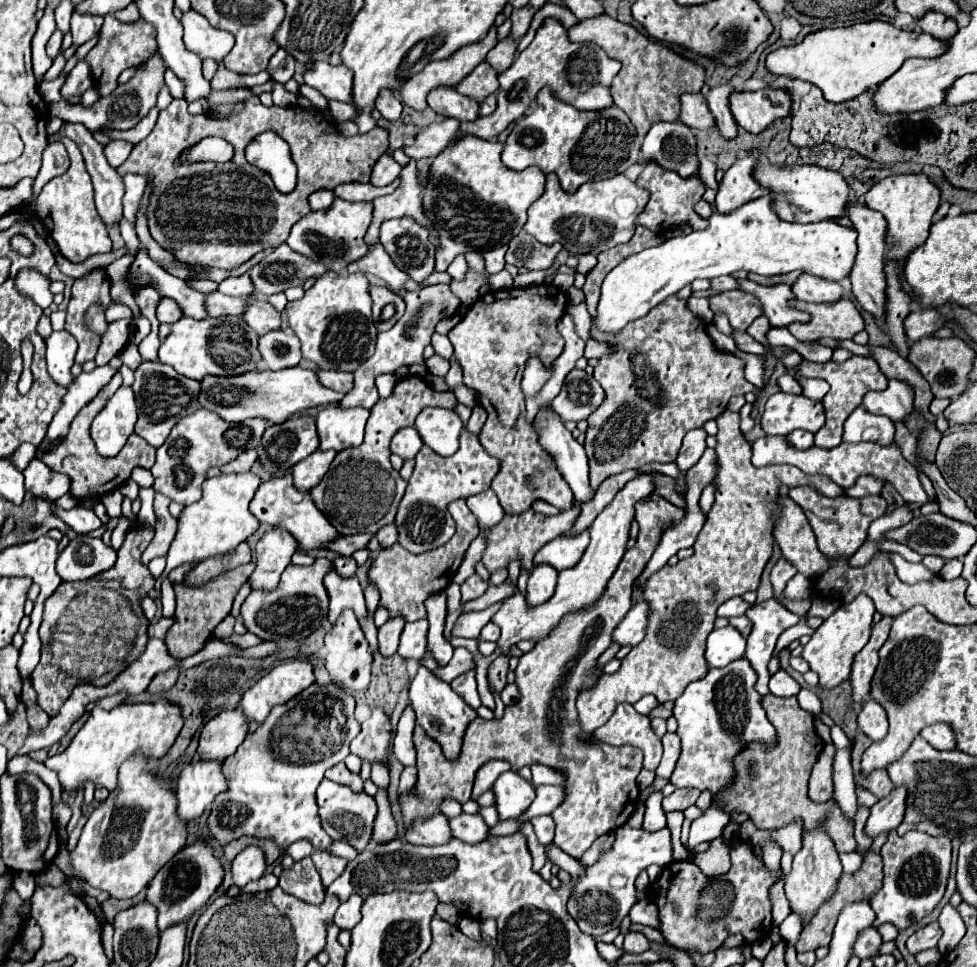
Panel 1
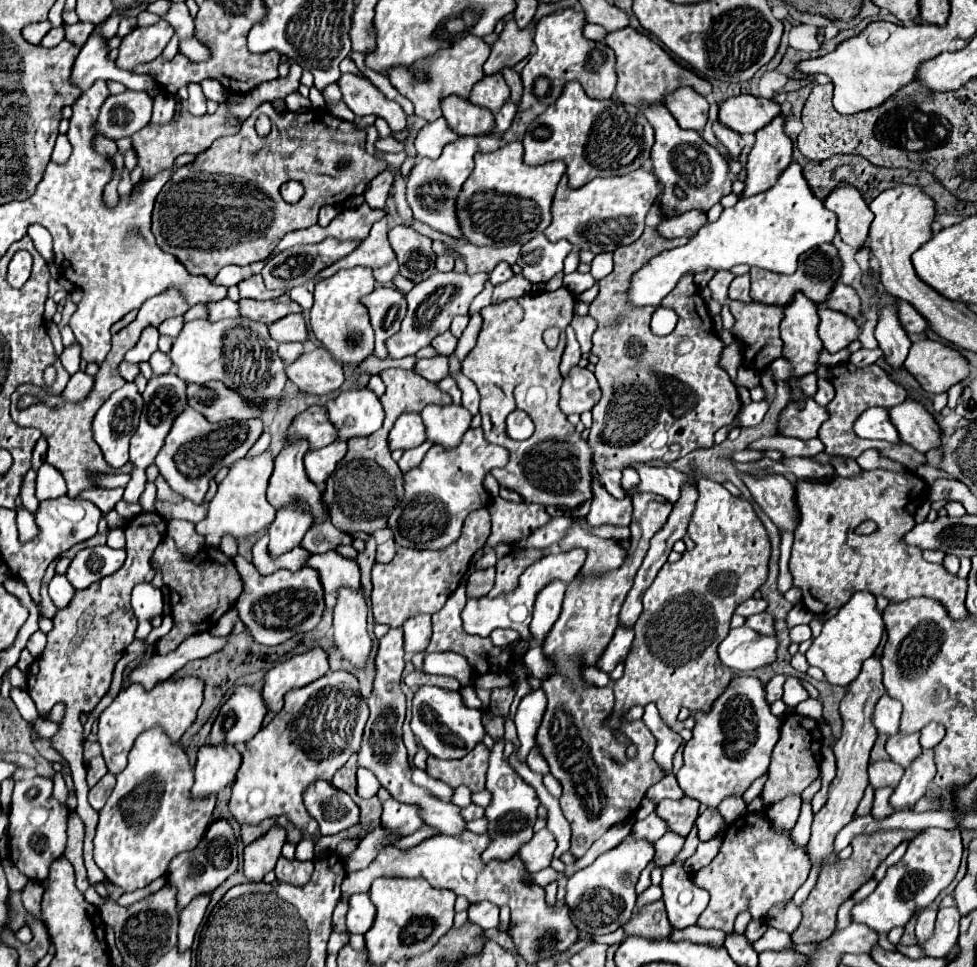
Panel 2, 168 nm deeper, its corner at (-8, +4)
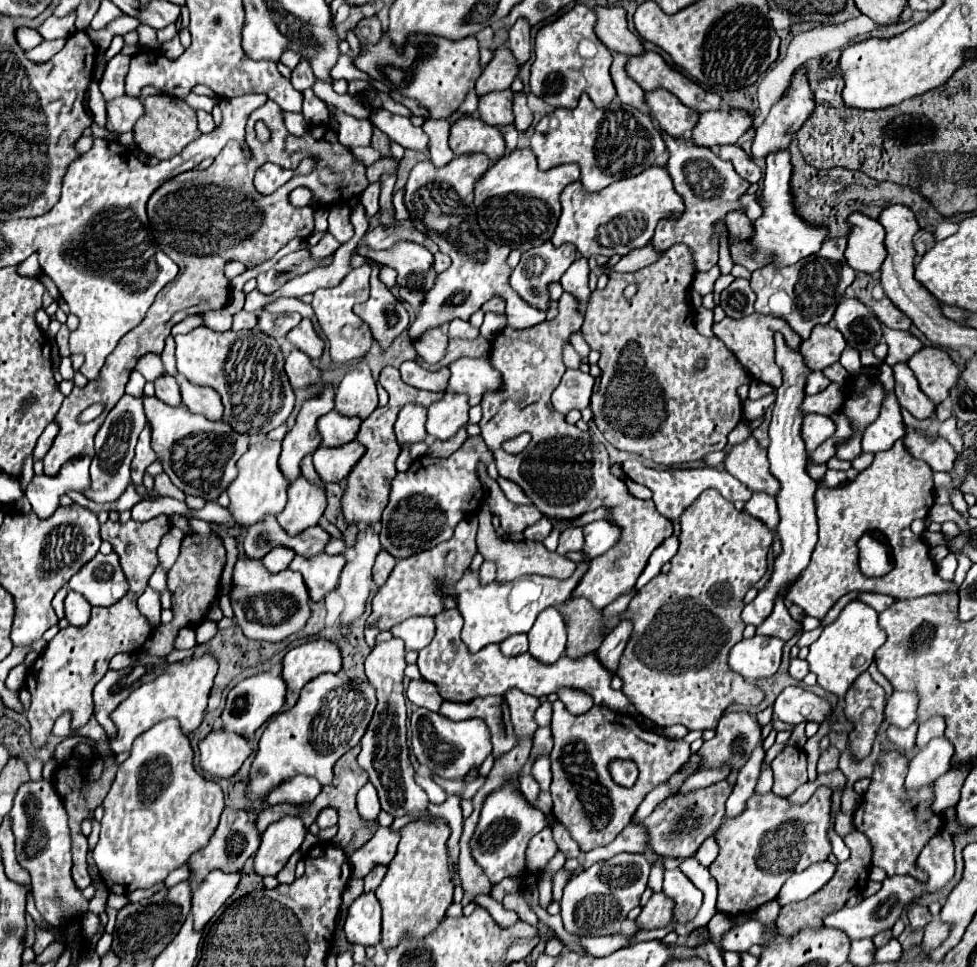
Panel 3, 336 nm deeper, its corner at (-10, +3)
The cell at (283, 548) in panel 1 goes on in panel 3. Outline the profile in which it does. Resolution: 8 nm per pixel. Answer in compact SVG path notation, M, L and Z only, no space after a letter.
M299 475L287 489L289 501L287 507L277 515L279 525L289 533L297 535L305 527L317 525L323 517L323 511L327 507L325 489L307 481L303 475Z

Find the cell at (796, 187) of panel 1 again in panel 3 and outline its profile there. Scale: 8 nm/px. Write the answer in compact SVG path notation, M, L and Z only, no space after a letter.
M851 215L849 223L851 233L845 249L845 259L849 267L867 275L877 273L887 255L883 245L883 227L865 215Z

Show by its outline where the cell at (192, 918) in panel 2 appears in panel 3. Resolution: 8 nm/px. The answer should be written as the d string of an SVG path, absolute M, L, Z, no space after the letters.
M219 869L211 871L201 885L193 891L193 919L197 931L201 931L209 919L217 913L217 909L235 893L237 885L241 881L239 871L237 873L223 873Z

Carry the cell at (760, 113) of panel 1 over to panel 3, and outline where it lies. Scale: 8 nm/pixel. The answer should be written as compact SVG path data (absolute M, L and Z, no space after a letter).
M717 109L699 115L689 141L699 147L713 147L713 145L729 145L735 143L749 127L753 125L751 115L745 111L731 111L731 109Z

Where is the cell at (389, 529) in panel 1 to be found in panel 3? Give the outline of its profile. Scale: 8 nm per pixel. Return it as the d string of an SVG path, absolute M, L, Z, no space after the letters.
M379 551L377 559L375 559L375 567L373 567L373 583L377 589L385 585L395 563L397 563L397 559L393 559L393 555L389 555L387 551Z

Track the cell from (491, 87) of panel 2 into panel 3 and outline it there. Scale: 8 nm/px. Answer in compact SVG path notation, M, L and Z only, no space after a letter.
M499 91L493 95L485 95L485 99L479 99L479 117L487 125L503 127L513 123L513 93L511 91Z

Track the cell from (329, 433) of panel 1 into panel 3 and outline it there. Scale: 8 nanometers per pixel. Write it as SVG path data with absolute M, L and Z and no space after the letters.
M359 363L337 387L335 411L341 415L357 415L367 419L377 409L377 387L371 369Z

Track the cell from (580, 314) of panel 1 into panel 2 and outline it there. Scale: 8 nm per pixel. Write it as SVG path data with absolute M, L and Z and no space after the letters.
M587 314L587 316L575 316L571 326L575 328L575 334L577 334L577 340L581 344L581 350L583 354L587 354L591 350L591 336L597 328L597 322Z

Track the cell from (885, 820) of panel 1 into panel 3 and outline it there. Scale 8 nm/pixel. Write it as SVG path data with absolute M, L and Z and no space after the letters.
M945 737L931 739L911 761L905 779L907 789L919 789L933 783L937 777L949 771L953 757L953 745Z

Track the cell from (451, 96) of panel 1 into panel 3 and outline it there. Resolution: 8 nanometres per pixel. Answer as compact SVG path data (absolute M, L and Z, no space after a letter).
M461 117L451 127L449 147L455 155L485 153L489 161L497 161L505 155L505 141L497 127L489 127L475 117Z

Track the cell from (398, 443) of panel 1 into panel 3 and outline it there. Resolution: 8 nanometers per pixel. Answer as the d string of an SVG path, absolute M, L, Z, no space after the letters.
M417 403L405 405L395 423L395 435L397 435L399 445L425 441L427 437L425 419L427 419L427 409L423 405L417 405Z

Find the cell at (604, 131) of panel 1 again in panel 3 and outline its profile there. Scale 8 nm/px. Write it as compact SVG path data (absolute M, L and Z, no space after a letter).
M583 95L575 109L555 109L535 125L531 149L543 171L563 163L579 163L583 187L597 193L619 179L633 177L651 167L665 151L665 143L647 113L615 101L599 109L587 95Z

